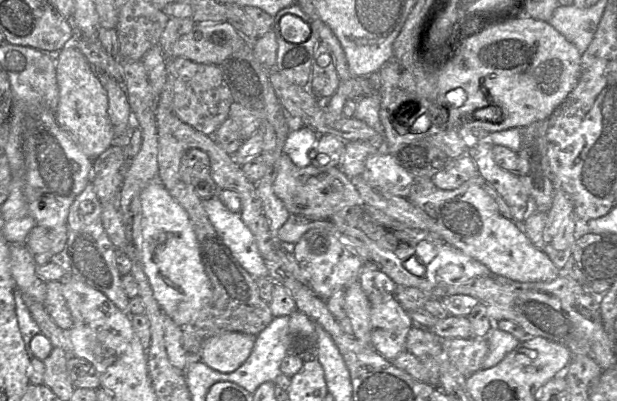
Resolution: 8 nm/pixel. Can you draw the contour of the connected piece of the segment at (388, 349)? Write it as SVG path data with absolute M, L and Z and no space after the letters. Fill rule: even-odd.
M395 295L371 306L371 344L384 358L393 361L406 351L406 340L413 322Z

